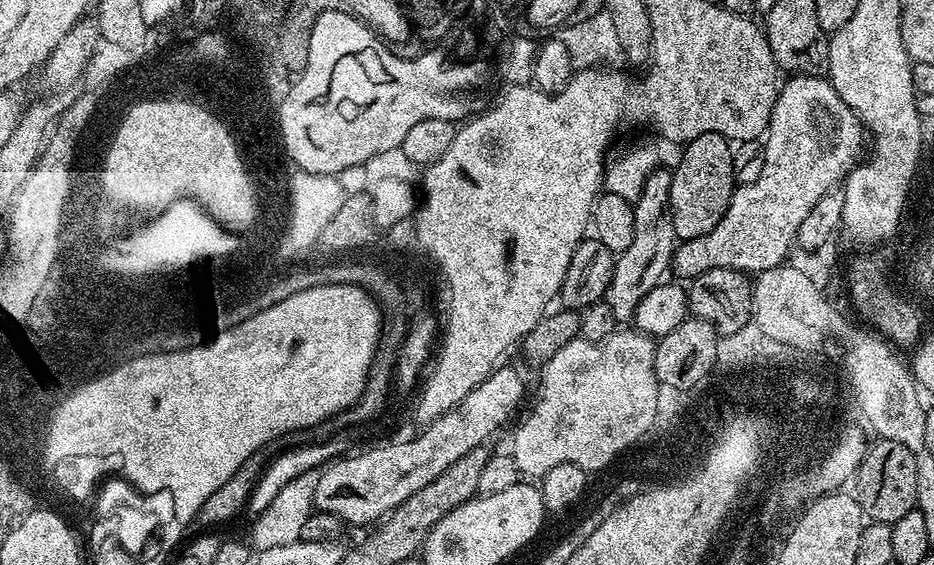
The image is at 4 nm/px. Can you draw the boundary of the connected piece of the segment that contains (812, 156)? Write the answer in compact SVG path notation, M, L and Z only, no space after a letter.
M792 74L787 77L788 80L779 85L776 93L776 101L774 102L774 110L772 111L772 117L768 123L768 130L763 137L762 143L766 150L766 166L762 166L762 174L758 174L758 179L755 182L749 184L741 184L732 193L732 201L728 203L728 208L724 211L723 218L718 222L718 226L714 226L714 230L710 230L710 234L702 234L698 238L690 238L683 241L677 247L674 257L674 272L677 272L680 276L685 278L691 278L698 274L706 274L706 270L714 270L715 268L735 268L737 272L745 274L759 274L766 270L770 270L771 267L778 267L783 265L789 258L788 251L793 250L794 245L797 243L796 235L798 234L799 227L806 219L806 214L810 213L810 210L817 205L818 200L826 195L828 192L839 189L846 177L851 174L852 169L860 163L862 159L862 153L866 148L866 129L863 124L860 123L860 117L856 115L854 110L850 110L850 106L846 106L846 102L842 102L842 98L838 98L838 90L834 90L832 81L825 78L823 75L819 76L801 76L799 74Z

